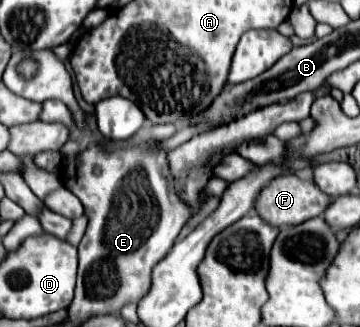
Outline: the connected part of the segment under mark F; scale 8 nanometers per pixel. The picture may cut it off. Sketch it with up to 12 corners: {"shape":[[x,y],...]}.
{"shape":[[279,175],[255,201],[269,225],[323,215],[329,197],[311,179]]}

